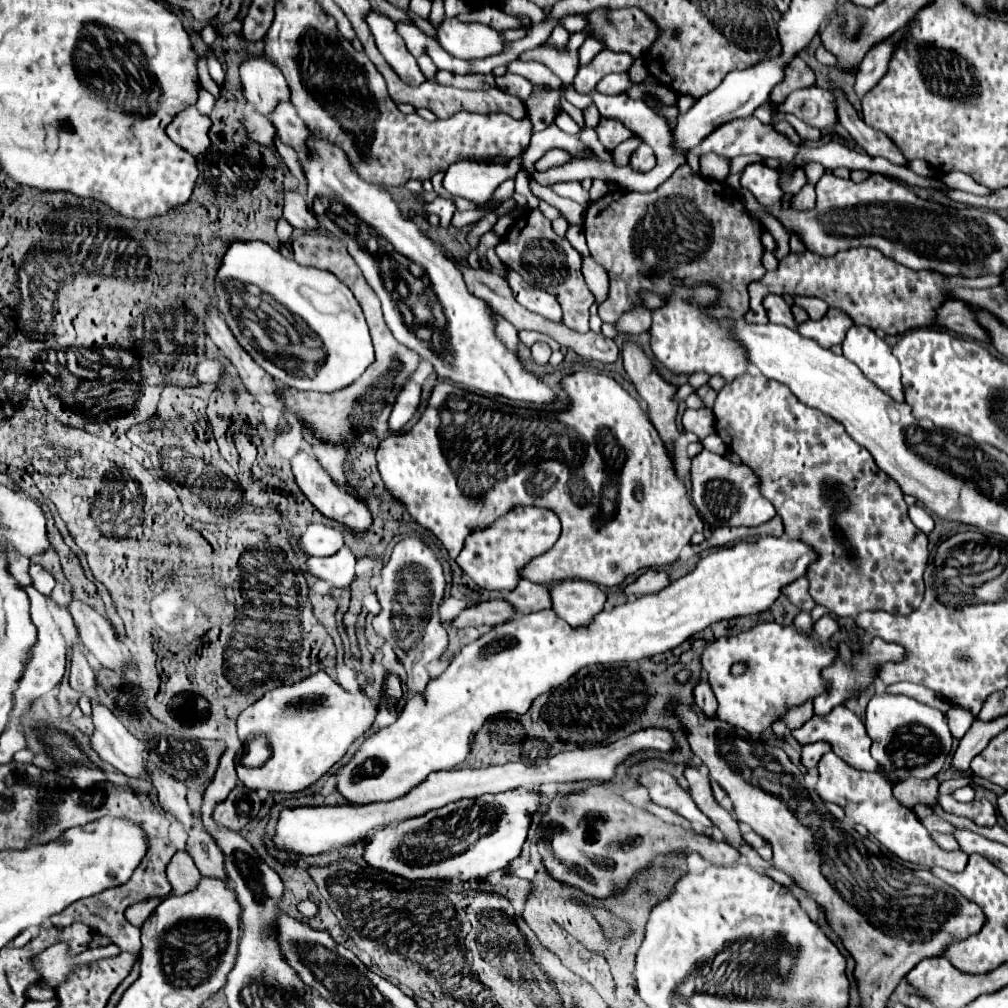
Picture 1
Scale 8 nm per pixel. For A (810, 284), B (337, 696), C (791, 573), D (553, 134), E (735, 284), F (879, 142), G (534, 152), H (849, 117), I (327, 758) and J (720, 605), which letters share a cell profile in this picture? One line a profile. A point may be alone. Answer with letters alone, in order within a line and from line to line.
A
B I
C J
D G
E
F H

